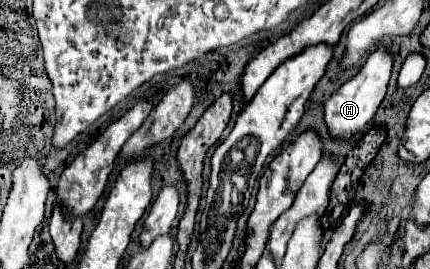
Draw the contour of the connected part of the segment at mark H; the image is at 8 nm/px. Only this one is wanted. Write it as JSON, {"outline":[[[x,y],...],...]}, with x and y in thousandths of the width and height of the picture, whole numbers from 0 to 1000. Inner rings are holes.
{"outline":[[[874,186],[837,245],[828,283],[819,283],[809,305],[800,305],[786,327],[786,342],[758,379],[758,394],[753,394],[753,461],[758,461],[772,520],[809,528],[833,491],[847,491],[856,476],[856,461],[874,431],[874,409],[879,409],[884,379],[898,357],[907,260],[912,260],[912,208],[902,193],[893,193],[893,186]]]}

